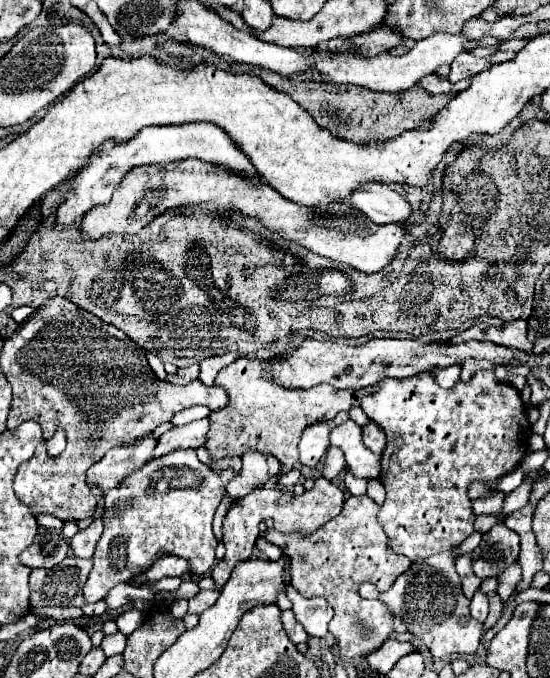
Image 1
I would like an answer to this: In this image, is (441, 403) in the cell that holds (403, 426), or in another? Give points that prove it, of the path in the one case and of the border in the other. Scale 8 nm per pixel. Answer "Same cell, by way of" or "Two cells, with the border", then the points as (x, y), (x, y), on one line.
Same cell, by way of (408, 421), (424, 415)

